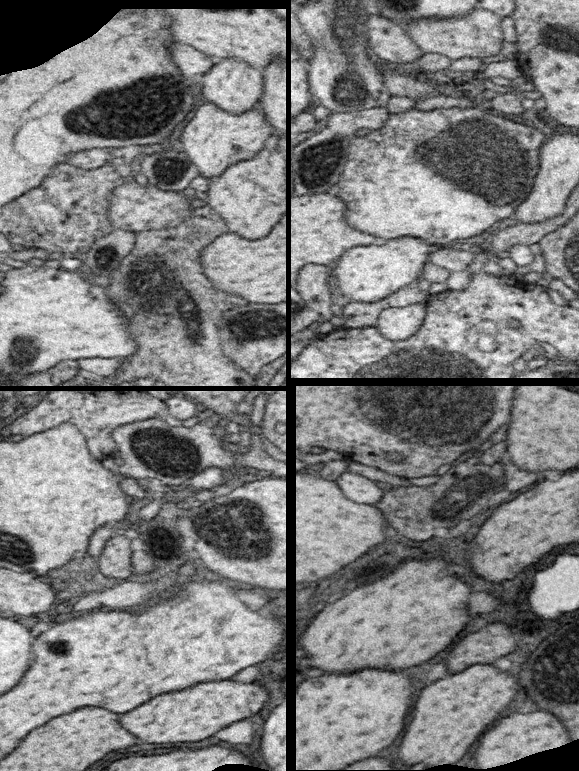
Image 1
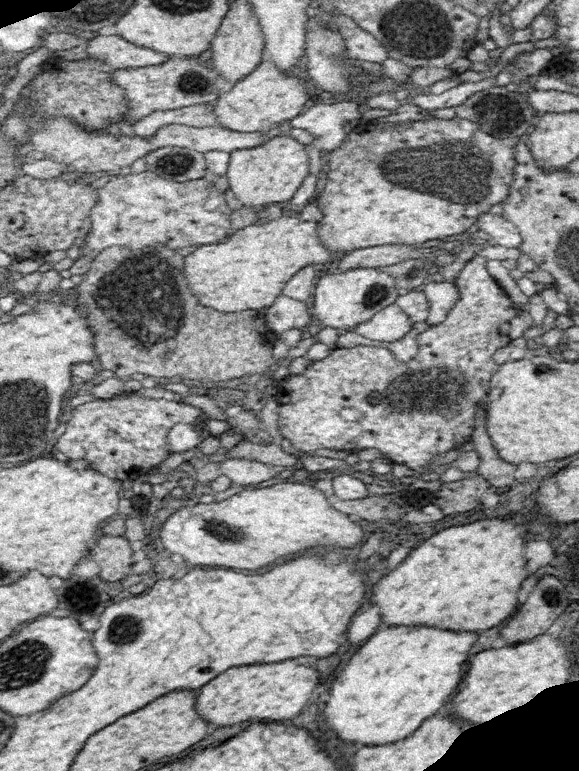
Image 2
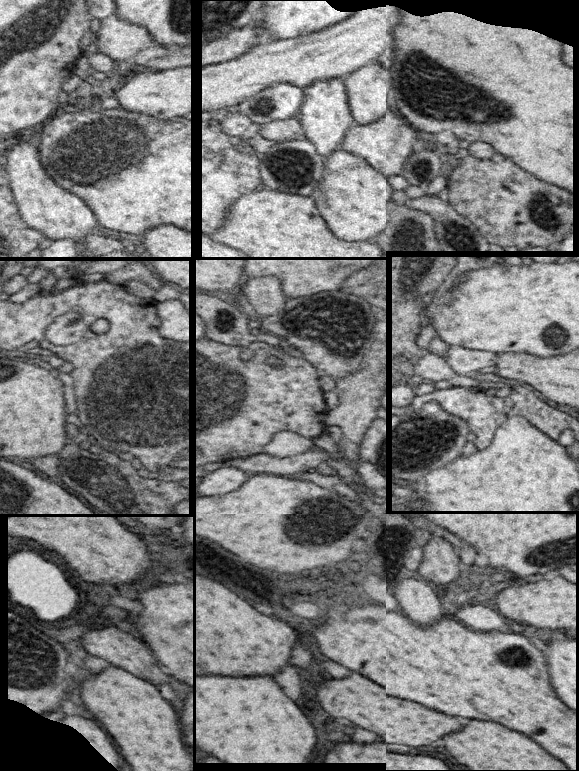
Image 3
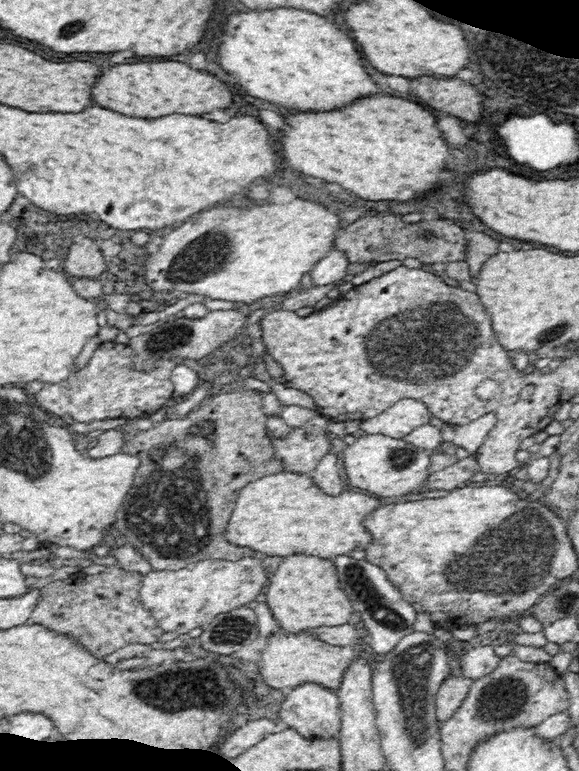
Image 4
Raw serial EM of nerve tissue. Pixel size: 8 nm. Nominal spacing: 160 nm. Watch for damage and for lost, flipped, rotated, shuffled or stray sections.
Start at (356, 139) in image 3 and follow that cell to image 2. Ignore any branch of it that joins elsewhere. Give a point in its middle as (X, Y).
(266, 97)

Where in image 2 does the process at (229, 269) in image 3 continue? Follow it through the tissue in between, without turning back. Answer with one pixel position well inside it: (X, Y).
(343, 300)

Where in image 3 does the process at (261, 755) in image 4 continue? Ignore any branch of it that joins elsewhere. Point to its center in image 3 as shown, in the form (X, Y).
(382, 18)

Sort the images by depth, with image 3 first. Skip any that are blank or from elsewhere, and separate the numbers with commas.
3, 1, 4, 2

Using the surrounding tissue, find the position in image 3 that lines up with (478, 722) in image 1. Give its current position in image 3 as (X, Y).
(94, 715)

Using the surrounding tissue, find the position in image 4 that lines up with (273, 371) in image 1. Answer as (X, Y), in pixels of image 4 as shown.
(282, 410)

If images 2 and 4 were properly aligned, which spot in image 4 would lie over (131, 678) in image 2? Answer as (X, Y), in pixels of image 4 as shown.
(63, 143)

